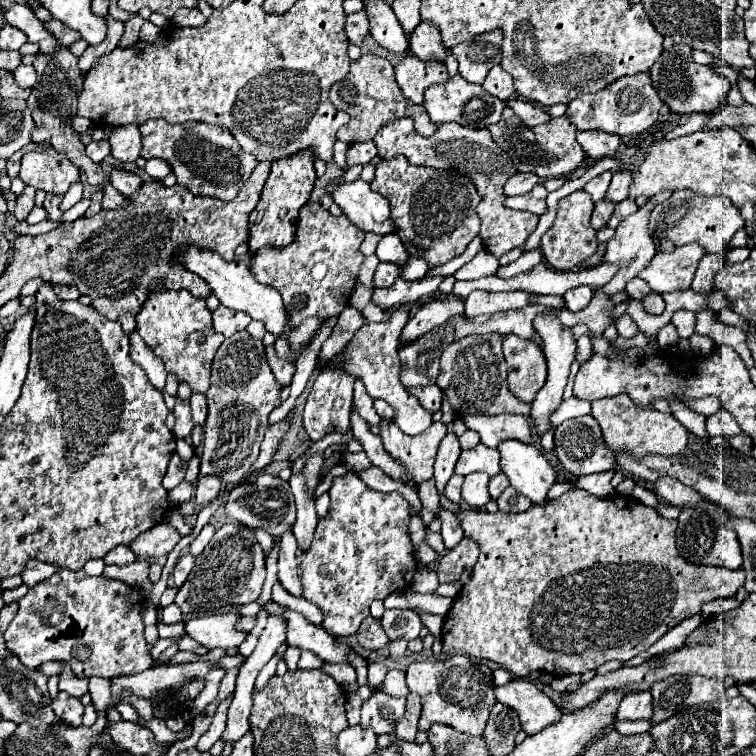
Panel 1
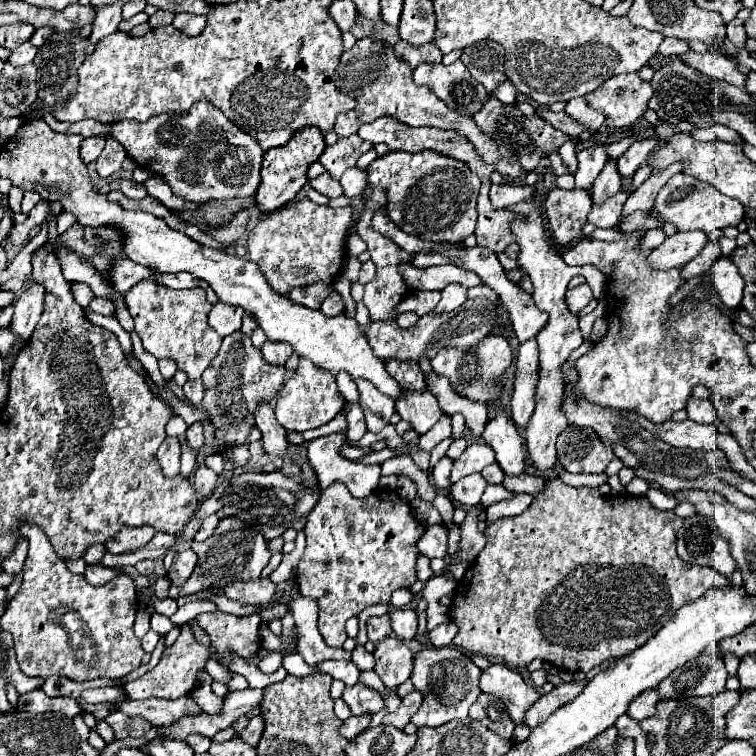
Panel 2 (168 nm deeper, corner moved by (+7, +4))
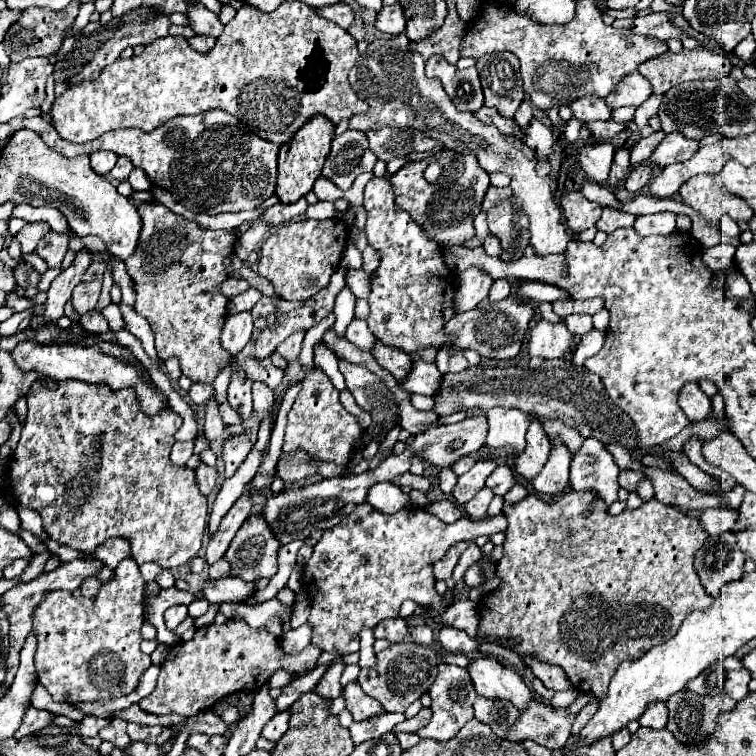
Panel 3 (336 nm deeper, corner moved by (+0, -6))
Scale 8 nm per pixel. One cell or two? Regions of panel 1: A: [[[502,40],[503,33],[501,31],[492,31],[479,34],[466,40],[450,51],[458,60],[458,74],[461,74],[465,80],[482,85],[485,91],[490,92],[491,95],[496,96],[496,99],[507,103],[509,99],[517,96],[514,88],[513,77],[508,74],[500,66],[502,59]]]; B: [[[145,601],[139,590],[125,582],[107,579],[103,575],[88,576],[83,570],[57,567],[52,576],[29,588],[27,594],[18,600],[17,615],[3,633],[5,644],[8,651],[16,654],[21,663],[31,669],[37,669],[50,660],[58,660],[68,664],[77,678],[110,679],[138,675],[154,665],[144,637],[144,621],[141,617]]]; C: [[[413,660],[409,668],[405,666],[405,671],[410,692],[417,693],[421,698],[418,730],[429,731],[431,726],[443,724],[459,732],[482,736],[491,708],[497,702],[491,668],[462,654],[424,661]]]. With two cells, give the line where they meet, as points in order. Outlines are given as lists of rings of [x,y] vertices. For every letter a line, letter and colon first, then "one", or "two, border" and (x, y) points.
A: two, border (499, 65), (496, 64), (486, 74), (482, 85)
B: one
C: one

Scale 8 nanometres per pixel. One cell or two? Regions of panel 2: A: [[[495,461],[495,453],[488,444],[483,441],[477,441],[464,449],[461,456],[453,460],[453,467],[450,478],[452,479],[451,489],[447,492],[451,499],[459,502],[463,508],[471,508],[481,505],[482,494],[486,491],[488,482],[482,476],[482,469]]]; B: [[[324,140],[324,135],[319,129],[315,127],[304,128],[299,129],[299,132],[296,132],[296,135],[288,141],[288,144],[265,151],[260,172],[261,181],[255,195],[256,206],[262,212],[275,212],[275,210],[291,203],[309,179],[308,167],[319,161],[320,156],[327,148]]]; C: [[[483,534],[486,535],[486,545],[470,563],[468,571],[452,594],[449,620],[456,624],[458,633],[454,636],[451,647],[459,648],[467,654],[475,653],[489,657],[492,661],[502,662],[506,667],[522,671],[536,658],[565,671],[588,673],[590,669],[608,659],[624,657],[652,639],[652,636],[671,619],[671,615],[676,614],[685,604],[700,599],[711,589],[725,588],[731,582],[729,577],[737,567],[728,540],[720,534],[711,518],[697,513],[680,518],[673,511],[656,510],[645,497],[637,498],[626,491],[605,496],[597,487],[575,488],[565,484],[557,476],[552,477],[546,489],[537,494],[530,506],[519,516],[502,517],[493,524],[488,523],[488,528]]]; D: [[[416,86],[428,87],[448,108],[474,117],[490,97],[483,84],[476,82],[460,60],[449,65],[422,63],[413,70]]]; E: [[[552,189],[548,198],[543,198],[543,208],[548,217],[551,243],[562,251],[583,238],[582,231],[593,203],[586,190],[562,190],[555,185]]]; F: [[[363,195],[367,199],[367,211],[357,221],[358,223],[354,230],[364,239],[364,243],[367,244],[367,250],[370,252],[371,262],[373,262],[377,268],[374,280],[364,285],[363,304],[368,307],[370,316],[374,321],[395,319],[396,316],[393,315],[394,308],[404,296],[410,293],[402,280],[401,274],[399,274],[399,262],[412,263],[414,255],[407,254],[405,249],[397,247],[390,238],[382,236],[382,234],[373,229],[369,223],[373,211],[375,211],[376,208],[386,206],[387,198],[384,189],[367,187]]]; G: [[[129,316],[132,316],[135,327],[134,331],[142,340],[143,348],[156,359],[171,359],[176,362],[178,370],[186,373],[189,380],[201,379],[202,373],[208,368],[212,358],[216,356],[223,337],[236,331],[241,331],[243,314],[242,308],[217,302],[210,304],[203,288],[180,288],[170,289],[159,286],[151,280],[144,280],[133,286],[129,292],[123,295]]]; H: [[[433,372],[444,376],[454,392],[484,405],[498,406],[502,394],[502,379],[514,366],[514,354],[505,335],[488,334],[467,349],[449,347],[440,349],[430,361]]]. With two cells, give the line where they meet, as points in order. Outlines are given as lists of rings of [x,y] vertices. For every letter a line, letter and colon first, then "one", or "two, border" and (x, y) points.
A: two, border (480, 473), (468, 473), (453, 483)
B: one
C: two, border (683, 518), (676, 531), (677, 555), (688, 563), (711, 566), (728, 577)
D: one
E: one
F: one
G: two, border (213, 304), (207, 313), (206, 320), (222, 337)
H: one

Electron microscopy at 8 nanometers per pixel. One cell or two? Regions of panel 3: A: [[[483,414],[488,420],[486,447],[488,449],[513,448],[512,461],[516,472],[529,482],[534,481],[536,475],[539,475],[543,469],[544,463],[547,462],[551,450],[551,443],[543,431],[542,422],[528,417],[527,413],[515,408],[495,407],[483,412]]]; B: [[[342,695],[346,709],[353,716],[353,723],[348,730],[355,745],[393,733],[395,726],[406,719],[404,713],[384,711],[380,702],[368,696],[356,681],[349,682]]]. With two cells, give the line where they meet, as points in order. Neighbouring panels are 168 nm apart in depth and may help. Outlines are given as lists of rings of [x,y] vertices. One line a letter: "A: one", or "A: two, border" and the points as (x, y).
A: two, border (532, 418), (527, 427), (525, 445), (519, 453), (514, 455)
B: two, border (383, 710), (376, 715), (353, 721)

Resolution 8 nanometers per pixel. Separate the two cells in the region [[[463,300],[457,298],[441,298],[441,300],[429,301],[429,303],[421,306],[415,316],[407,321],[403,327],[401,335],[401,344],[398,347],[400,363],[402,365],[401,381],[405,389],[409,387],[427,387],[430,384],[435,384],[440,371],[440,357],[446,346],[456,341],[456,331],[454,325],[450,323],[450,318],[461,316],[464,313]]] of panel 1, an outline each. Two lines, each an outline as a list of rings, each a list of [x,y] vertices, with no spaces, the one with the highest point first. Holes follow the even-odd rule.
[[[441,298],[441,300],[429,301],[421,306],[415,316],[407,321],[403,327],[401,342],[410,342],[431,332],[434,328],[442,326],[454,316],[461,316],[464,313],[463,300],[457,298]]]
[[[447,321],[416,340],[401,342],[398,354],[402,365],[401,381],[405,389],[435,384],[440,371],[442,352],[455,341],[454,325]]]

